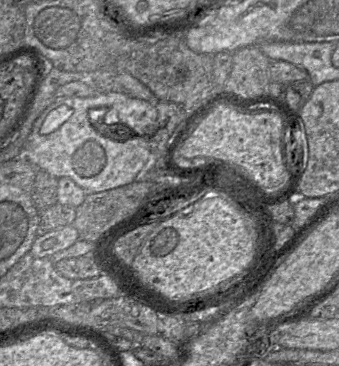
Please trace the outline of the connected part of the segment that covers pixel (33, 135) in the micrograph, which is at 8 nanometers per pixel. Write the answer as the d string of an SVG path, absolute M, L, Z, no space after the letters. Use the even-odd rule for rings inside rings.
M113 91L97 93L90 97L56 96L35 121L17 159L25 159L36 169L46 171L57 179L72 179L86 194L130 184L143 175L152 161L149 139L158 118L154 102ZM100 112L105 114L106 119L100 119Z

